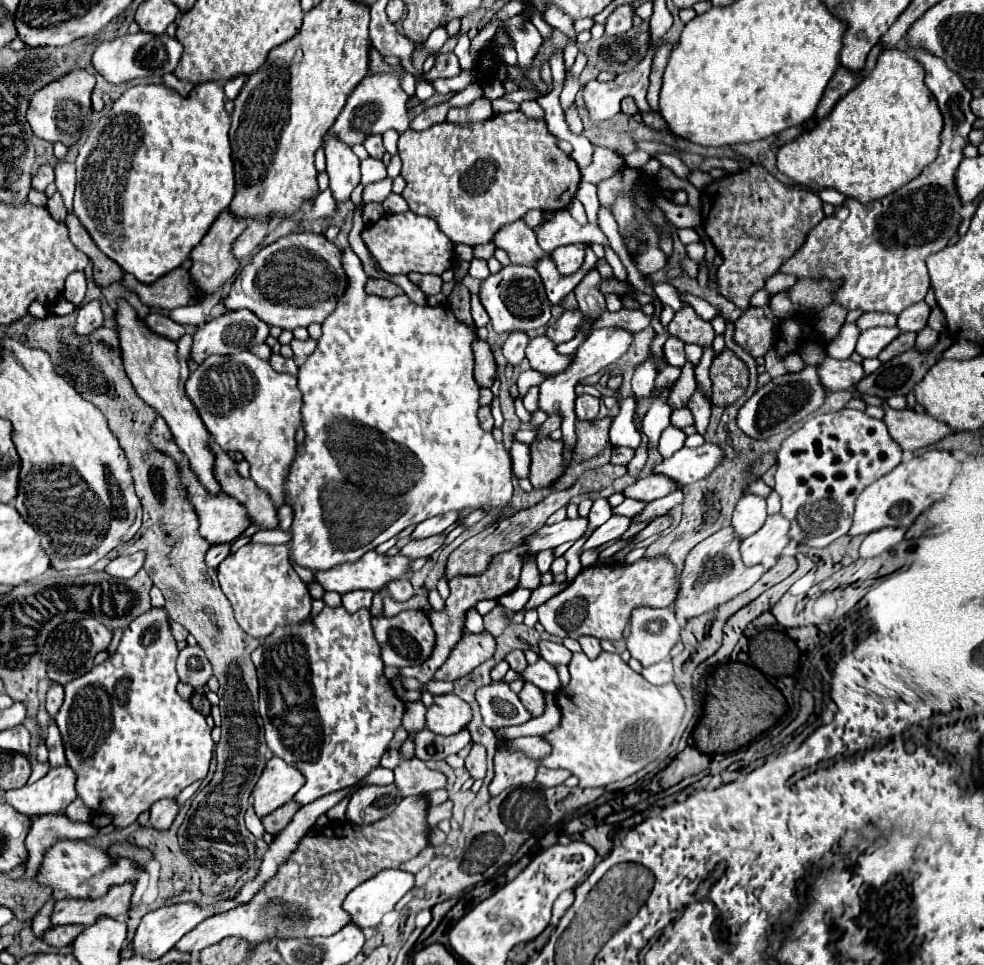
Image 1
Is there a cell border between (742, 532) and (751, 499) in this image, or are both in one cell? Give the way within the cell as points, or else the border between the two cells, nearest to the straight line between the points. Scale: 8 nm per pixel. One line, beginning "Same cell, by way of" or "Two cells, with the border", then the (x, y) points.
Same cell, by way of (745, 516)

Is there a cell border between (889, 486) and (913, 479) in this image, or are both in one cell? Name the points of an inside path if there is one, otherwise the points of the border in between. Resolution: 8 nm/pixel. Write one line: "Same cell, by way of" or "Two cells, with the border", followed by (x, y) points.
Same cell, by way of (920, 487)

